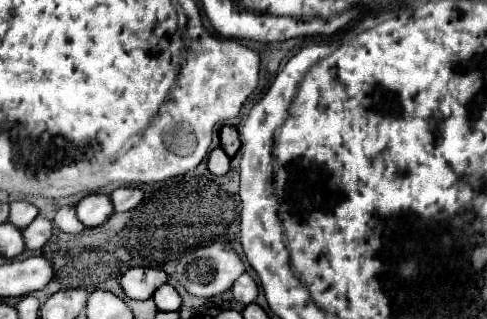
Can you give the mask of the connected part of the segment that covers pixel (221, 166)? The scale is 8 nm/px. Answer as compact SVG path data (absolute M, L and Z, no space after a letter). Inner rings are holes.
M215 147L209 155L207 167L213 175L225 175L229 171L229 157L225 155L225 151L221 147Z

